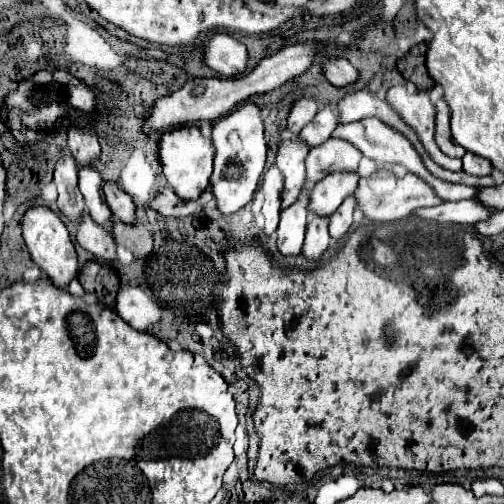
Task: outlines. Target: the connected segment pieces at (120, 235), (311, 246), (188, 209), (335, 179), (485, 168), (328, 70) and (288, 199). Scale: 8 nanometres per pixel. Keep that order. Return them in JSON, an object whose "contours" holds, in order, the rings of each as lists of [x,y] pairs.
{"contours":[[[[138,208],[140,214],[140,226],[124,226],[122,222],[116,222],[114,226],[114,240],[128,248],[136,258],[148,258],[152,254],[152,234],[146,230],[146,212],[144,208]]],[[[316,218],[308,220],[306,240],[304,240],[304,246],[302,246],[302,254],[310,262],[316,262],[316,260],[322,258],[322,254],[328,248],[328,244],[330,244],[330,238],[328,238],[328,222],[316,222]]],[[[164,188],[158,196],[154,196],[150,200],[150,208],[156,210],[160,216],[166,216],[166,218],[184,218],[184,216],[190,216],[190,214],[196,214],[202,210],[202,206],[206,202],[212,200],[212,192],[206,190],[204,192],[204,198],[200,198],[200,202],[180,202],[180,198],[176,198],[172,194],[172,190]]],[[[332,174],[332,178],[324,178],[324,182],[318,182],[310,188],[308,210],[314,216],[330,218],[352,194],[352,190],[356,190],[356,182],[356,174]]],[[[466,152],[462,158],[462,170],[472,176],[488,176],[492,174],[492,166],[488,166],[486,158],[480,158],[472,152]]],[[[332,58],[324,62],[324,74],[330,84],[336,88],[344,88],[348,84],[354,84],[358,80],[358,70],[346,60],[346,58]]],[[[298,138],[286,140],[280,144],[278,156],[276,156],[276,166],[284,176],[284,190],[282,190],[282,210],[292,206],[300,192],[304,190],[306,184],[306,168],[304,168],[304,160],[306,160],[308,148],[300,146]]]]}

